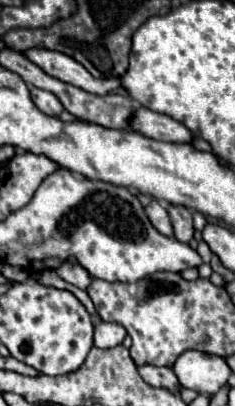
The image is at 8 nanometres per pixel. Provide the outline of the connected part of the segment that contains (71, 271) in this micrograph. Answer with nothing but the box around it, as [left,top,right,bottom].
[57,261,91,289]

